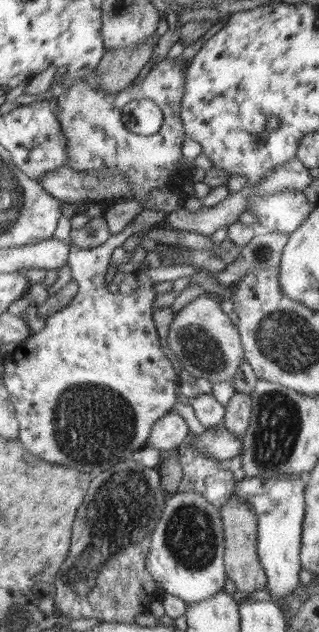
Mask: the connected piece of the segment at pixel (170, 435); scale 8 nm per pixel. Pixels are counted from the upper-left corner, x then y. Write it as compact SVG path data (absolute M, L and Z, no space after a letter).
M170 411L154 422L147 446L160 450L162 454L176 452L188 435L188 424L176 411Z

